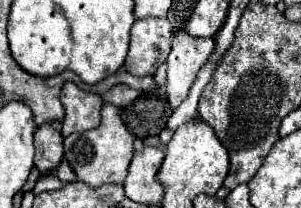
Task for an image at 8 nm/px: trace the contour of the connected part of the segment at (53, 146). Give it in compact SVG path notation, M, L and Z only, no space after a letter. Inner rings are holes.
M42 125L34 133L34 147L36 147L36 157L34 165L42 175L52 173L58 169L64 149L62 149L62 135L60 131L54 131L52 125Z

